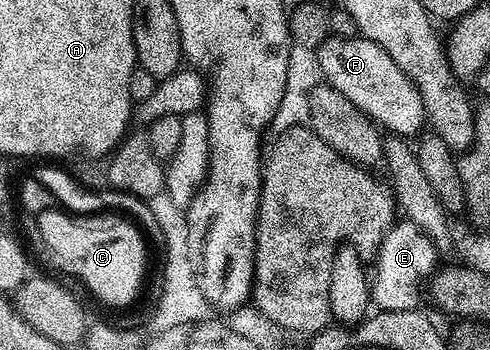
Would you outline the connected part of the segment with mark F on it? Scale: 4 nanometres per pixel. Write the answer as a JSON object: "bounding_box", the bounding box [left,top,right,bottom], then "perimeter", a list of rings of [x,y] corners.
{"bounding_box":[317,36,428,136],"perimeter":[[[328,36],[319,46],[317,53],[323,73],[322,81],[337,88],[337,92],[341,92],[345,100],[353,103],[362,114],[367,115],[384,131],[395,136],[411,136],[407,134],[418,135],[424,129],[422,126],[428,121],[427,109],[419,90],[413,80],[409,80],[409,76],[405,76],[405,72],[401,72],[401,68],[393,64],[393,56],[389,56],[385,48],[362,36]]]}

